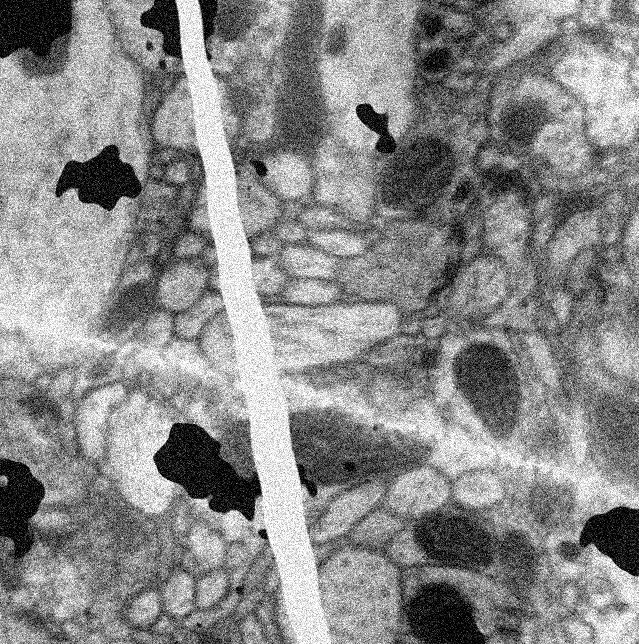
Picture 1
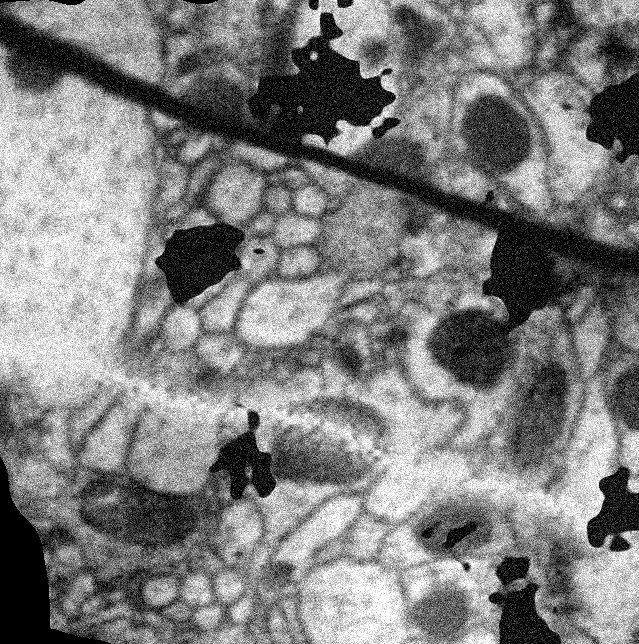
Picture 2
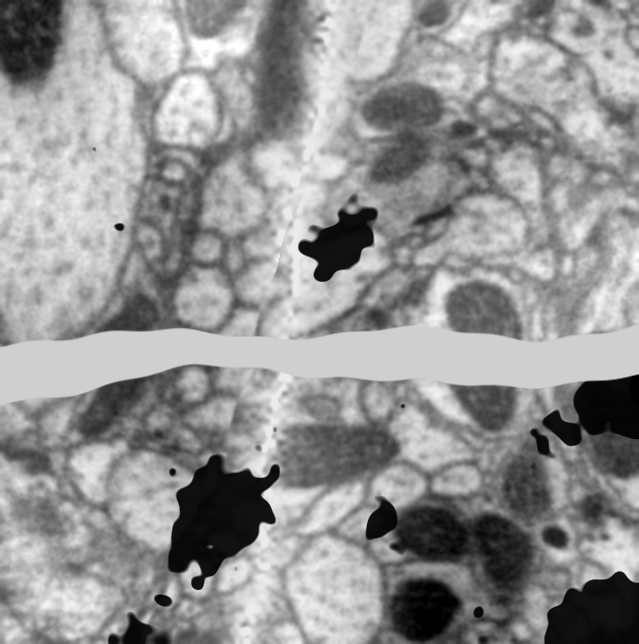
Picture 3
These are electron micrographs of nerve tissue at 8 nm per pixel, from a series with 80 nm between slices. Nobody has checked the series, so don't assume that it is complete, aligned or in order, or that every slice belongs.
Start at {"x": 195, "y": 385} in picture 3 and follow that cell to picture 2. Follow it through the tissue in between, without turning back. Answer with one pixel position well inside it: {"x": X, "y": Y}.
{"x": 181, "y": 329}

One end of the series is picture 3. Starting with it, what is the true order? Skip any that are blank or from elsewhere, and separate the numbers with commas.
3, 1, 2

